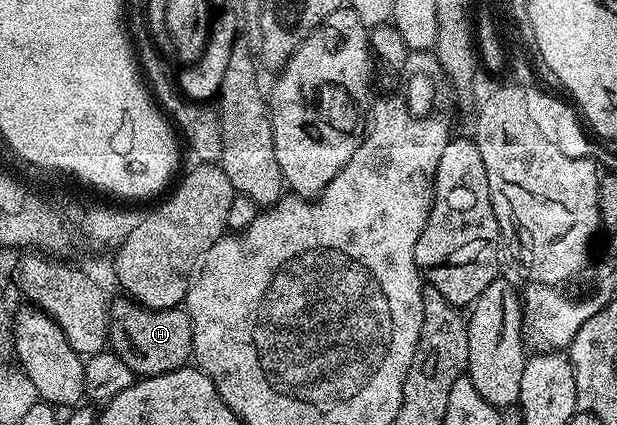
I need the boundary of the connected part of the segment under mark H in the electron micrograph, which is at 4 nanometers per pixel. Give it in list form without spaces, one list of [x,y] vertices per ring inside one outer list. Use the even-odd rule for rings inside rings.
[[[132,300],[124,301],[117,306],[117,318],[130,344],[137,349],[124,351],[123,354],[134,375],[166,374],[190,361],[193,353],[193,325],[184,309],[146,310]]]

